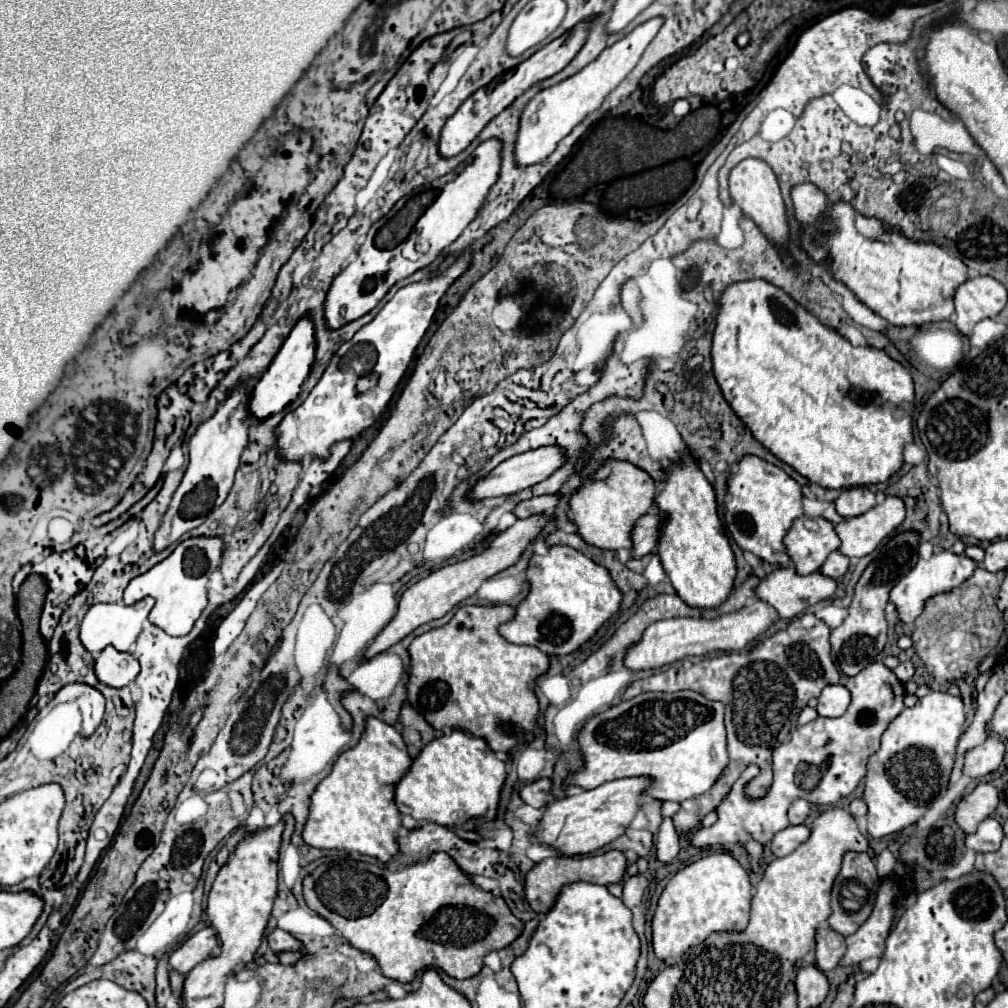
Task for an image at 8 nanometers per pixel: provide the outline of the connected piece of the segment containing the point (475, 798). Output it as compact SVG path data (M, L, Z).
M452 731L428 743L414 759L410 771L396 785L396 805L402 815L432 821L444 827L464 825L470 819L492 821L498 811L500 791L506 781L504 761L480 737Z

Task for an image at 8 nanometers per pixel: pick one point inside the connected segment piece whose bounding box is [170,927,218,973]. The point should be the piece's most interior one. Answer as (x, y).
(198, 947)

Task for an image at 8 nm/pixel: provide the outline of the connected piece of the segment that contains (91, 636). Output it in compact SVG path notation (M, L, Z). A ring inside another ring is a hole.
M144 597L142 601L134 603L134 605L124 605L124 603L100 603L100 605L92 605L92 609L88 609L82 625L80 625L80 641L86 647L86 651L100 653L104 647L112 645L118 651L128 651L130 645L136 641L136 637L142 631L142 623L146 621L150 609L154 607L154 599L152 597Z

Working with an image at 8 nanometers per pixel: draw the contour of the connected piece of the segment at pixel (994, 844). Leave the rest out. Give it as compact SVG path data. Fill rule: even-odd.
M988 817L978 825L976 833L966 837L966 847L978 853L990 853L990 851L1000 849L1002 839L1004 839L1004 831L1002 831L1000 821L996 821L994 817Z

